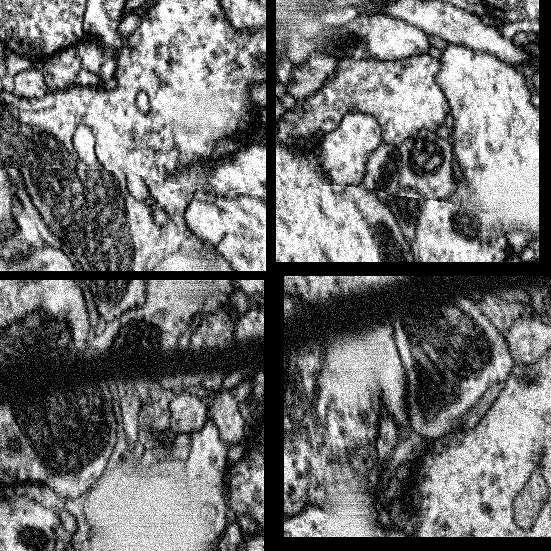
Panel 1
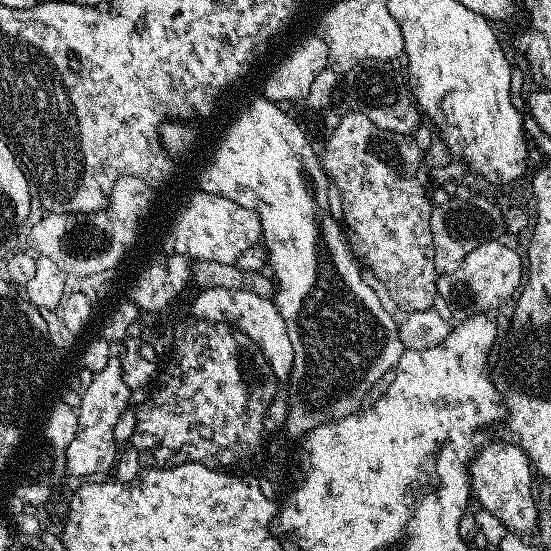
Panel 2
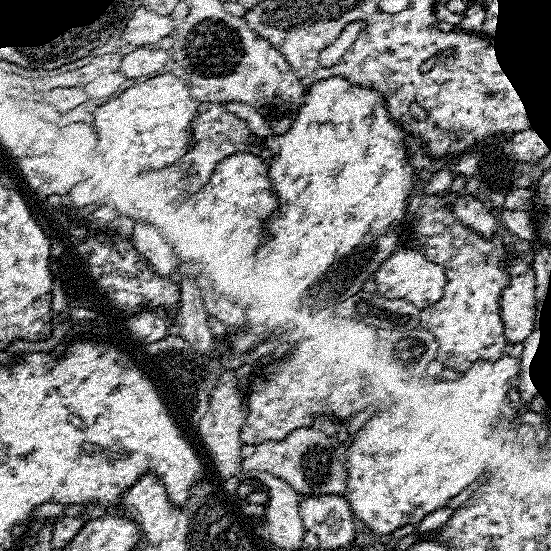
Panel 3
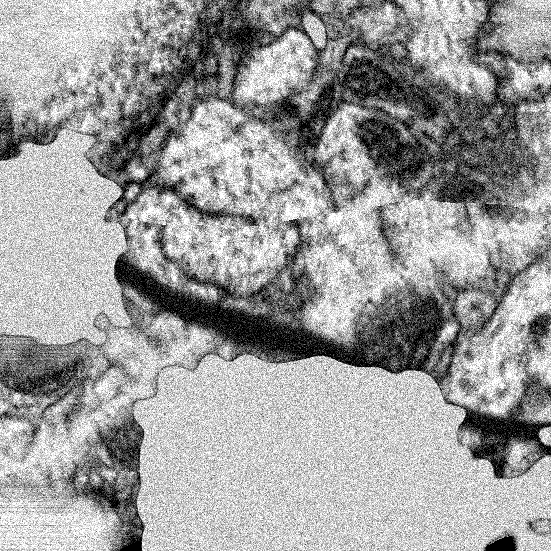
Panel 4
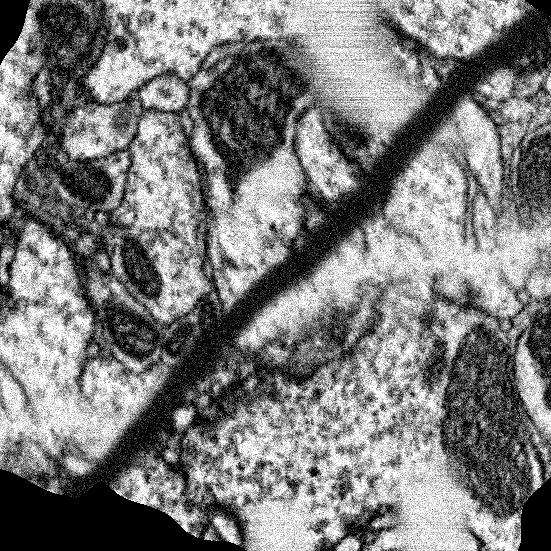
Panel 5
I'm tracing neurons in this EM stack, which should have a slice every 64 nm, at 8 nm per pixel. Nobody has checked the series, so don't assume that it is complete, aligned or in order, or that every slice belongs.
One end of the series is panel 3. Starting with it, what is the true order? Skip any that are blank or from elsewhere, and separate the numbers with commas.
3, 1, 2, 5, 4

